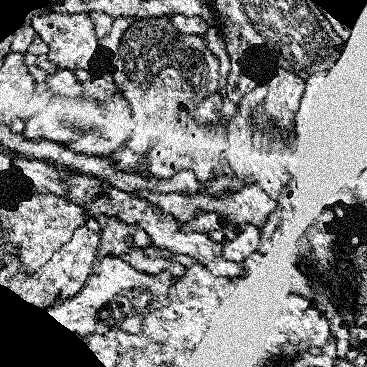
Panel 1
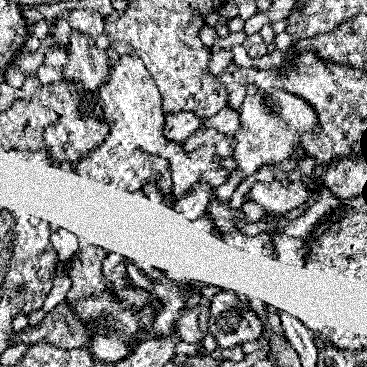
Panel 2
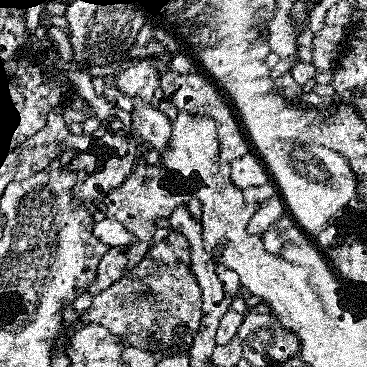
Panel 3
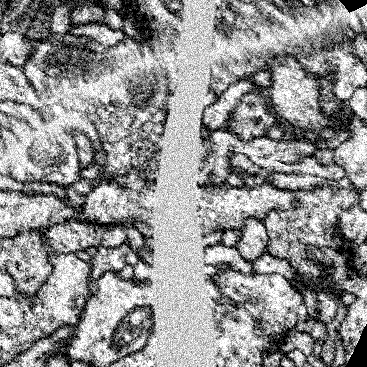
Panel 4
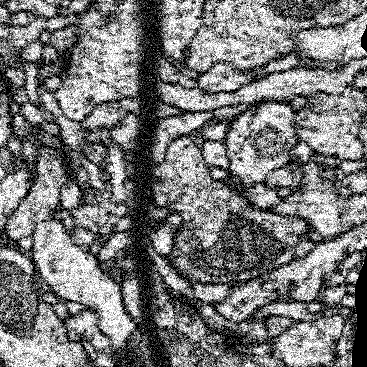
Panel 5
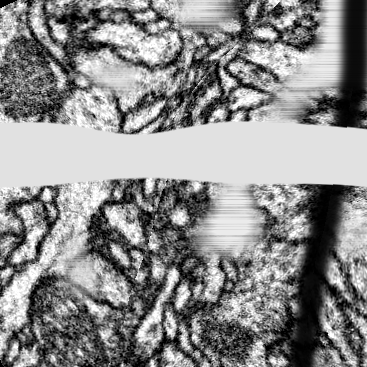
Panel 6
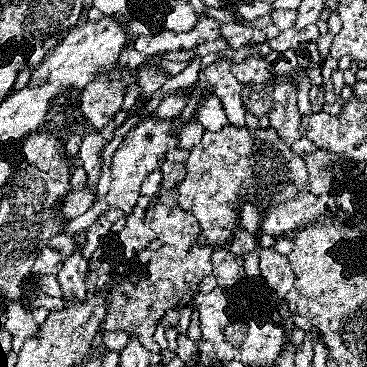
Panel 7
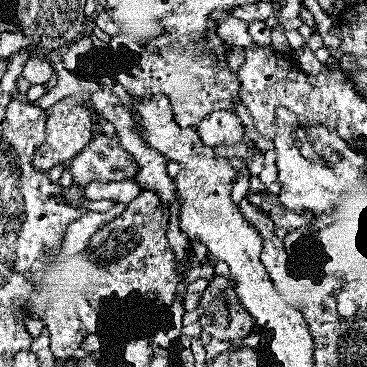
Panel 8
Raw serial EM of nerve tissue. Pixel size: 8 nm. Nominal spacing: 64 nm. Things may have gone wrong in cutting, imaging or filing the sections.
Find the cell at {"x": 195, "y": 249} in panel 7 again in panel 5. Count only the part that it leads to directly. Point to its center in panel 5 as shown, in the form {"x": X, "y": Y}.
{"x": 215, "y": 153}

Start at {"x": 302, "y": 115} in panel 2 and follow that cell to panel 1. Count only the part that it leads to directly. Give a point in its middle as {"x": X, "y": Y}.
{"x": 118, "y": 295}

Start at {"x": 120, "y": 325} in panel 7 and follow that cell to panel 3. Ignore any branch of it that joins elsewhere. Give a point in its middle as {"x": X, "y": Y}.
{"x": 160, "y": 306}

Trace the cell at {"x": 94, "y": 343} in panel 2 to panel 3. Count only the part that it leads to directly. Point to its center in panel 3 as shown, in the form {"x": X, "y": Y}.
{"x": 146, "y": 198}

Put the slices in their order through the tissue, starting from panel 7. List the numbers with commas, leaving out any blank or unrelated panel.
7, 6, 5, 1, 4, 8, 3, 2

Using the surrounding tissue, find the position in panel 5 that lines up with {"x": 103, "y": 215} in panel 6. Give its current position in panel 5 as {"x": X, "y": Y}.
{"x": 102, "y": 262}

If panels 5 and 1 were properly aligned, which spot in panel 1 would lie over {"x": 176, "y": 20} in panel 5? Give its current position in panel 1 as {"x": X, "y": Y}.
{"x": 72, "y": 268}

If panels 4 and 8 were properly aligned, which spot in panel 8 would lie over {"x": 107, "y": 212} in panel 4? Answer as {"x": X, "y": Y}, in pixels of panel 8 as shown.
{"x": 238, "y": 232}

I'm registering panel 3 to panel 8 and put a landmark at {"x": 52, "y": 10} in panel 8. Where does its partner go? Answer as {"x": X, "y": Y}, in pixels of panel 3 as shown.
{"x": 94, "y": 41}

